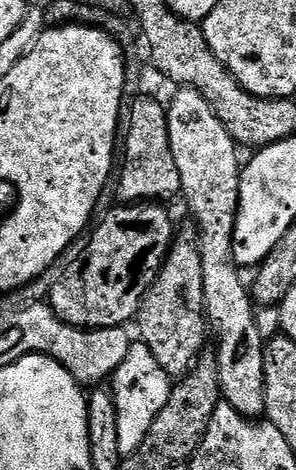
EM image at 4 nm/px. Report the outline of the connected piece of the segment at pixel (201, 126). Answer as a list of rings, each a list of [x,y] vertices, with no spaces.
[[[180,87],[172,102],[168,103],[168,140],[171,142],[172,158],[179,169],[181,192],[186,196],[192,214],[197,218],[197,228],[201,236],[197,248],[203,258],[203,294],[205,295],[205,315],[210,325],[217,324],[221,341],[217,344],[215,359],[221,382],[221,395],[224,403],[235,406],[239,414],[247,418],[265,416],[265,375],[263,358],[265,357],[266,337],[259,334],[255,301],[250,289],[241,281],[242,273],[233,263],[233,231],[237,221],[238,198],[241,190],[241,161],[239,162],[238,145],[222,120],[211,110],[210,104],[193,88]]]

